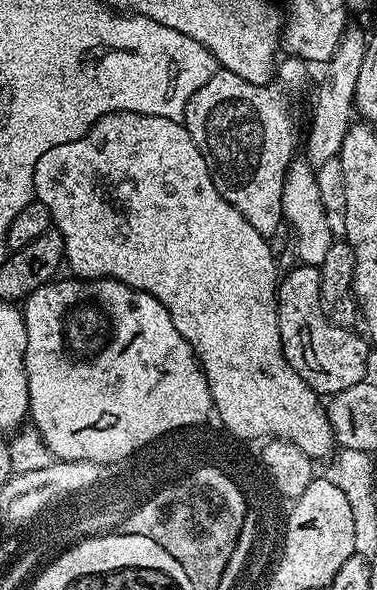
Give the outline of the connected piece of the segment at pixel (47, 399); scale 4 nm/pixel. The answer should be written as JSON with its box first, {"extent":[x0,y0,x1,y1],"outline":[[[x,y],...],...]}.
{"extent":[21,278,211,465],"outline":[[[56,278],[50,283],[41,285],[21,303],[23,324],[27,334],[25,369],[31,406],[29,419],[30,422],[35,422],[34,430],[50,449],[52,456],[56,460],[67,460],[78,465],[87,465],[91,459],[104,459],[109,463],[113,459],[119,459],[119,455],[127,455],[127,451],[139,447],[150,434],[159,435],[159,431],[164,431],[167,427],[179,427],[179,423],[195,423],[195,419],[203,419],[203,415],[207,415],[207,398],[211,396],[211,390],[207,379],[203,376],[203,369],[199,366],[198,355],[189,345],[189,341],[185,341],[181,333],[177,333],[173,317],[169,317],[165,305],[161,305],[157,297],[141,289],[133,289],[116,279],[66,278]]]}

